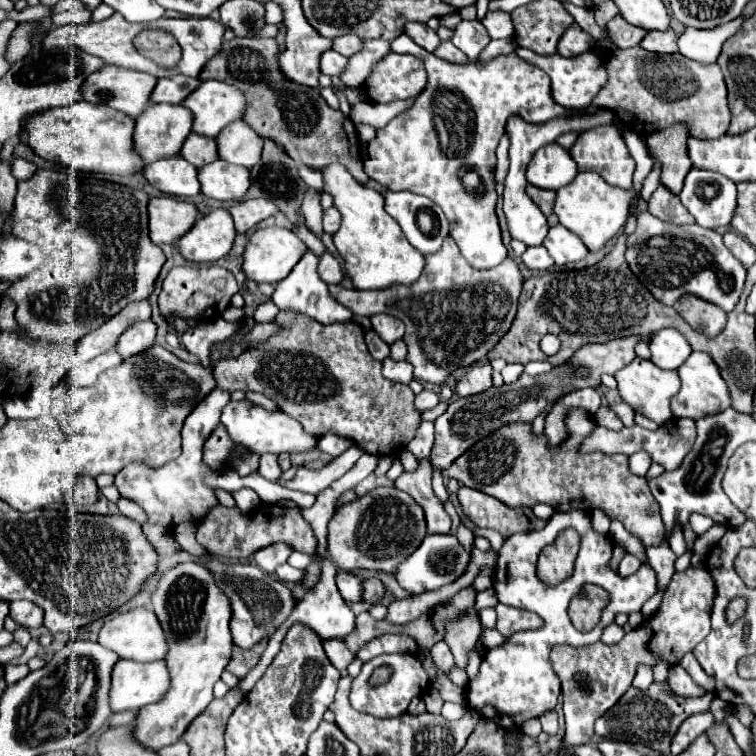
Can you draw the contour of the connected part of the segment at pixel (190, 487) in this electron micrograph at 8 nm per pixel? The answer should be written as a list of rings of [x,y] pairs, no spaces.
[[[219,387],[215,391],[211,391],[211,395],[207,395],[207,399],[203,399],[203,403],[199,403],[195,407],[195,411],[185,419],[185,425],[181,430],[181,447],[182,453],[171,463],[163,465],[161,469],[151,469],[151,467],[143,467],[143,463],[131,463],[131,467],[125,467],[117,477],[115,477],[115,487],[119,489],[121,497],[127,497],[131,501],[135,501],[147,515],[147,521],[143,523],[143,535],[147,537],[147,541],[155,547],[155,551],[159,555],[165,555],[165,557],[173,557],[175,553],[181,551],[177,539],[175,539],[175,527],[181,525],[181,523],[201,523],[207,513],[219,505],[217,497],[215,497],[215,489],[225,489],[229,493],[235,493],[239,491],[241,487],[245,487],[245,479],[239,477],[233,469],[211,469],[209,465],[203,463],[203,457],[201,457],[201,449],[203,449],[203,443],[207,441],[207,437],[211,435],[211,431],[219,425],[219,417],[221,417],[221,409],[229,403],[229,393],[225,391],[219,391]]]

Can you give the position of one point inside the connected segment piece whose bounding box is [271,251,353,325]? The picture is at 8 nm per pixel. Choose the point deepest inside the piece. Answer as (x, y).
(303, 292)

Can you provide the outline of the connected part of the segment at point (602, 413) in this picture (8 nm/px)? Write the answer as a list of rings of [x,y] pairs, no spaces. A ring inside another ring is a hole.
[[[599,407],[599,411],[595,413],[595,421],[601,423],[603,427],[607,427],[607,429],[615,429],[615,431],[619,431],[619,429],[623,427],[621,419],[613,413],[611,407]]]

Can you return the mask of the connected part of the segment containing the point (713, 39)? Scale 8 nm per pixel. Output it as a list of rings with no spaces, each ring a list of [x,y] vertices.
[[[741,15],[739,19],[733,19],[731,23],[715,27],[711,31],[687,27],[687,31],[679,37],[679,53],[697,63],[715,63],[721,53],[721,45],[731,35],[735,35],[735,31],[741,27],[741,23],[745,23],[745,19],[747,17]]]

